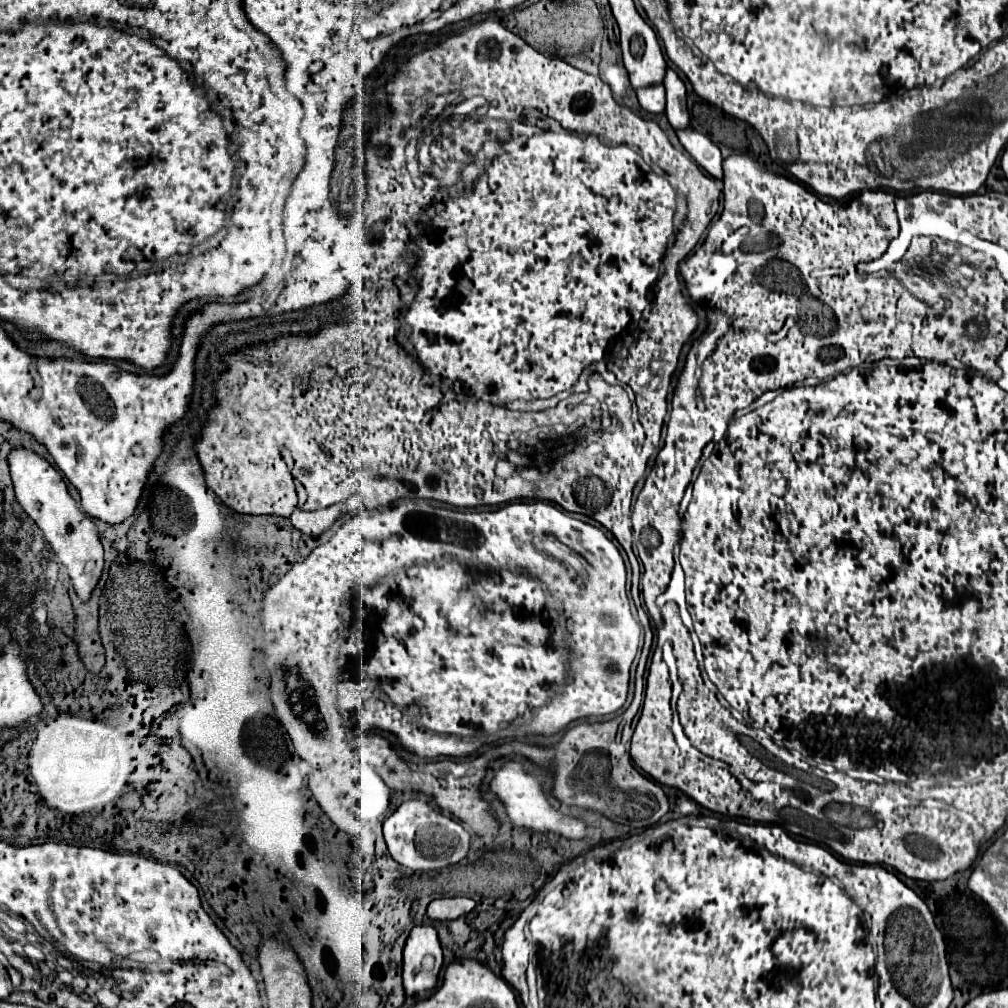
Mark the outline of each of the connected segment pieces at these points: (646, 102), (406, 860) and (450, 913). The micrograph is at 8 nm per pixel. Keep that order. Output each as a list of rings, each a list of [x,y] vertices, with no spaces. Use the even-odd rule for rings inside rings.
[[[661,84],[637,88],[635,94],[637,94],[637,100],[639,100],[639,104],[645,112],[659,114],[659,112],[665,110],[665,90],[663,90]]]
[[[405,800],[393,816],[383,822],[383,834],[389,854],[405,868],[419,872],[439,872],[447,866],[459,864],[469,856],[473,836],[453,818],[443,816],[429,800]]]
[[[461,896],[461,898],[437,898],[429,904],[427,916],[429,920],[455,920],[465,914],[469,914],[475,908],[475,902],[471,898]]]

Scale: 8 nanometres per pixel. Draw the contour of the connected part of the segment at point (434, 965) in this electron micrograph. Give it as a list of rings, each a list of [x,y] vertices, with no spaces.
[[[415,926],[403,950],[403,988],[405,996],[425,996],[437,988],[443,954],[433,926]]]

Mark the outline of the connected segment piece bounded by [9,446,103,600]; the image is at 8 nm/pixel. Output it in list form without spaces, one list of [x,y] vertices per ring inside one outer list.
[[[25,446],[13,448],[9,452],[9,472],[17,502],[43,530],[47,542],[53,546],[55,554],[59,556],[59,562],[67,568],[79,598],[87,600],[103,572],[103,544],[99,540],[95,522],[77,506],[59,470],[53,468],[35,450]]]

